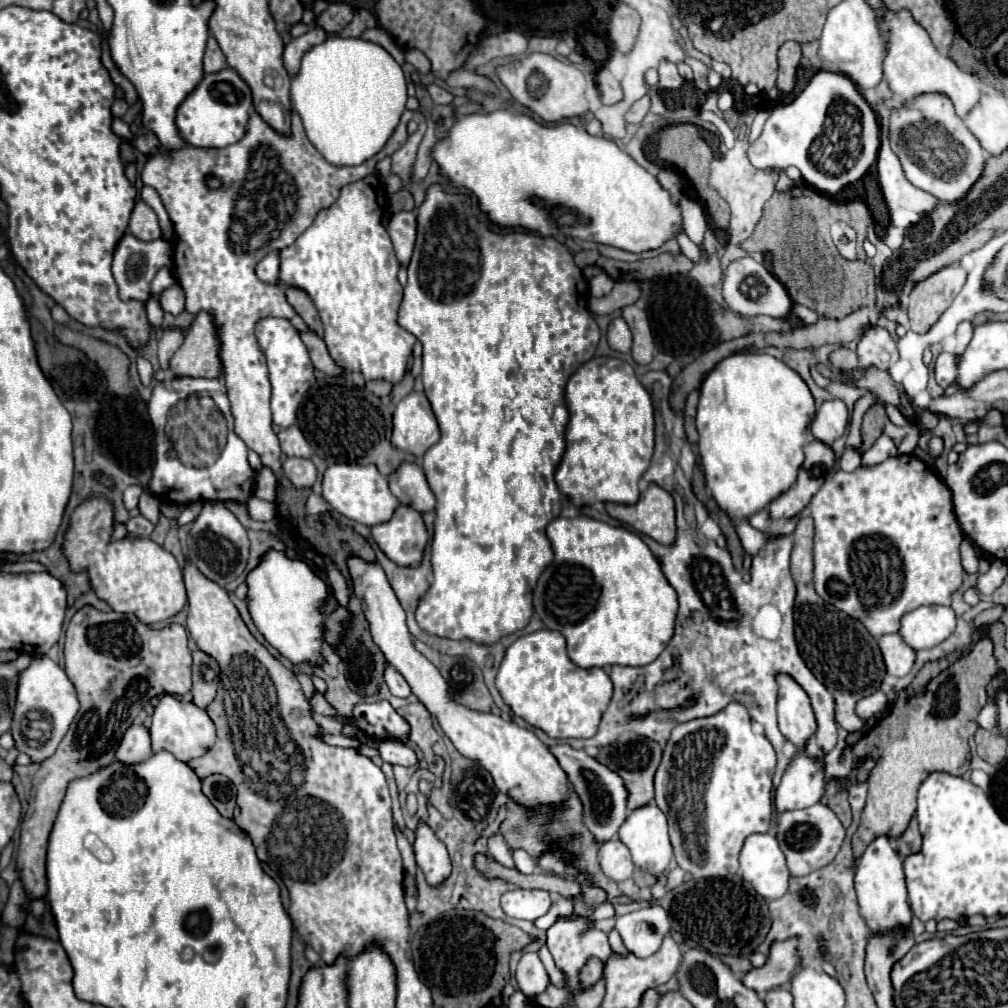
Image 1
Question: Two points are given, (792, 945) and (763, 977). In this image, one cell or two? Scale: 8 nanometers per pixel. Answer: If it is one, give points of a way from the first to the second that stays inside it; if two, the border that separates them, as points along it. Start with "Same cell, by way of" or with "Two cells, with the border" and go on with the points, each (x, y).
Same cell, by way of (777, 961)

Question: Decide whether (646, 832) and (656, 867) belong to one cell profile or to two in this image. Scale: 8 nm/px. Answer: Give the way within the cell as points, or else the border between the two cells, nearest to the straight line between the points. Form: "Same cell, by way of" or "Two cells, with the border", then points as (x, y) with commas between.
Same cell, by way of (652, 850)

